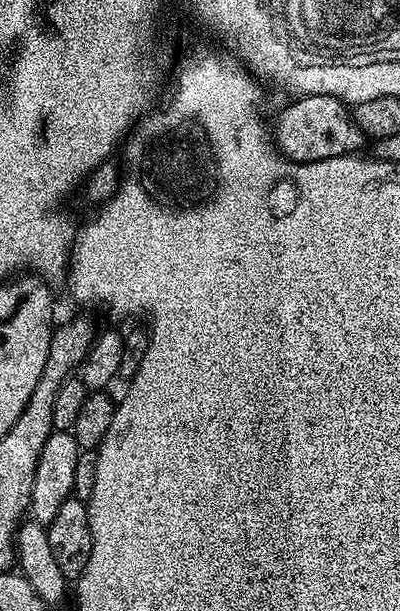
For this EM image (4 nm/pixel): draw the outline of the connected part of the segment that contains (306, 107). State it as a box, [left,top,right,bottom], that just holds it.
[274,94,368,163]

